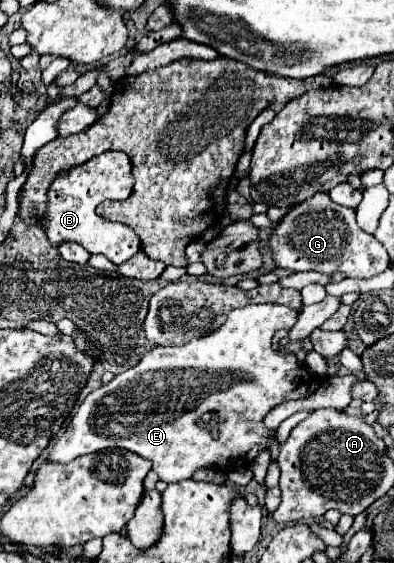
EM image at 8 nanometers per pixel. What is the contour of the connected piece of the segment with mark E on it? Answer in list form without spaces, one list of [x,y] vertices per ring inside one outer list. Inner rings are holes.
[[[258,304],[232,310],[228,320],[216,332],[194,338],[184,346],[156,346],[136,366],[114,376],[112,382],[100,386],[80,404],[70,426],[56,440],[50,450],[52,462],[70,462],[76,456],[100,452],[106,448],[128,448],[154,464],[154,472],[164,480],[190,478],[198,468],[234,470],[238,466],[250,466],[260,450],[268,448],[266,438],[274,436],[274,430],[264,428],[262,418],[274,406],[310,396],[320,380],[314,378],[306,366],[298,366],[296,356],[278,354],[272,348],[272,336],[280,328],[292,328],[298,314],[296,310],[280,304]],[[204,412],[218,412],[222,418],[222,430],[218,438],[204,428],[196,426],[196,418]]]

